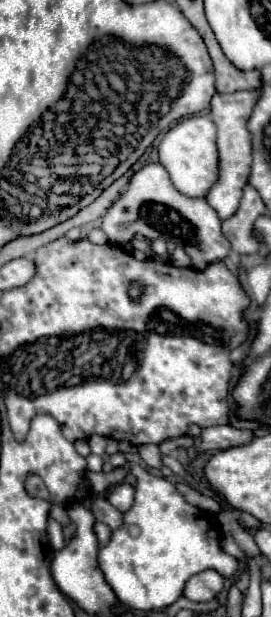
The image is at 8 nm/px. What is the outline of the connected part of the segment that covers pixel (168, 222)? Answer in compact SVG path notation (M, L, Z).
M148 163L146 167L142 167L140 171L134 173L134 177L130 179L128 191L108 209L108 213L102 219L102 231L108 235L108 241L114 245L126 245L136 233L142 233L150 241L164 239L166 243L182 247L190 255L194 269L204 269L206 265L224 259L230 251L230 243L220 233L220 223L222 221L218 219L216 211L204 199L192 199L192 197L178 193L170 181L166 169L160 163Z

